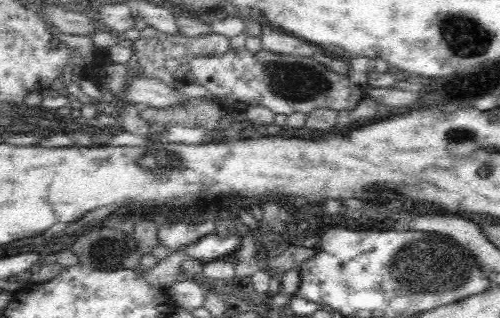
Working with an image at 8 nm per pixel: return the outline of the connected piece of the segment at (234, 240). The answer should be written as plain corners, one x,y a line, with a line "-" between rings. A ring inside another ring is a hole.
213,232
184,247
183,252
189,258
199,259
203,263
222,258
232,258
234,251
239,249
241,240
242,238
237,234
228,235
223,238

